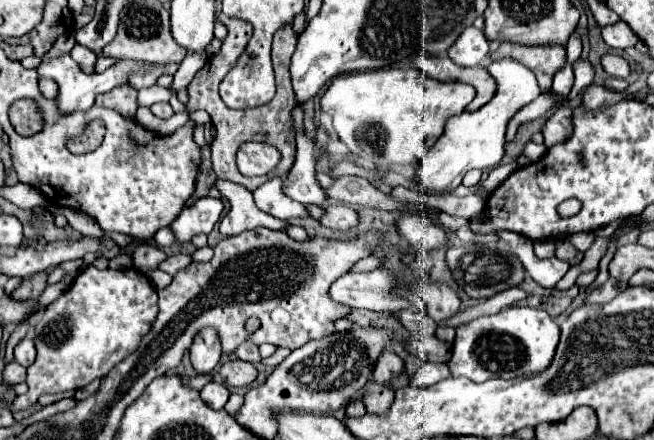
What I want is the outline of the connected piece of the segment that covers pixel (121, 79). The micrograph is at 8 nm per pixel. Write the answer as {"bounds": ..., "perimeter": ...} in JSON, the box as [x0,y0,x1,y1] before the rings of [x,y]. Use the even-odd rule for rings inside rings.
{"bounds":[37,54,157,112],"perimeter":[[[65,54],[65,56],[51,58],[51,60],[47,60],[47,62],[42,62],[37,70],[39,70],[39,76],[53,78],[53,80],[59,84],[59,96],[57,96],[59,110],[61,110],[61,112],[73,112],[73,110],[87,110],[87,108],[91,108],[91,106],[95,104],[95,96],[97,96],[97,94],[109,92],[111,88],[125,84],[129,72],[137,72],[137,70],[153,68],[153,66],[157,66],[157,64],[145,64],[145,62],[133,62],[133,60],[121,60],[121,62],[117,62],[115,66],[111,66],[109,70],[105,70],[105,74],[93,74],[93,76],[87,76],[87,74],[83,74],[83,72],[79,70],[79,66],[77,66],[77,62],[71,58],[71,54]]]}

